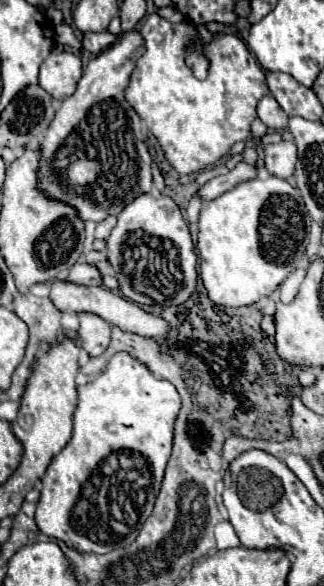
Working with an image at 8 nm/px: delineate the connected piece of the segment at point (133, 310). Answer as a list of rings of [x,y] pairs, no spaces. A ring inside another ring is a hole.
[[[57,279],[51,287],[49,297],[55,303],[55,307],[63,311],[61,323],[64,328],[77,329],[79,325],[78,314],[81,311],[89,311],[89,313],[95,313],[95,315],[103,317],[105,321],[117,325],[119,329],[125,329],[129,333],[137,333],[137,335],[153,339],[153,341],[167,341],[167,337],[169,337],[171,325],[163,317],[157,317],[149,311],[143,311],[137,303],[123,299],[119,293],[109,291],[105,287],[83,287],[83,285],[73,285],[73,283],[65,283],[65,281]]]

